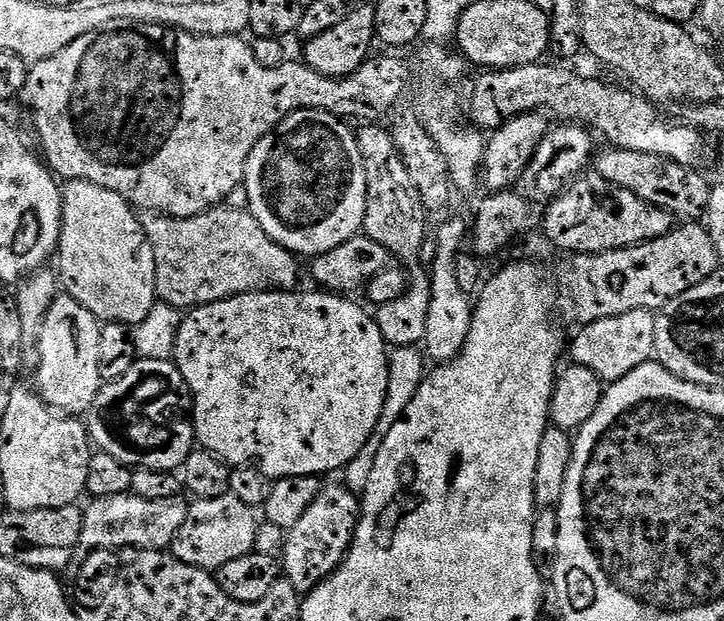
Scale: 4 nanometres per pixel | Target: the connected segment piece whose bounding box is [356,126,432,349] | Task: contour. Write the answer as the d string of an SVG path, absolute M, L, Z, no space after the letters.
M364 126L361 127L364 129L356 132L368 183L366 218L362 232L374 242L378 242L378 246L386 246L386 250L408 271L409 284L402 298L379 305L376 312L377 324L382 330L385 343L391 347L417 347L425 338L432 297L431 273L420 262L424 235L428 232L428 224L424 221L426 211L414 181L410 178L410 171L403 162L398 146L395 145L393 133L387 127L380 127L384 126Z

